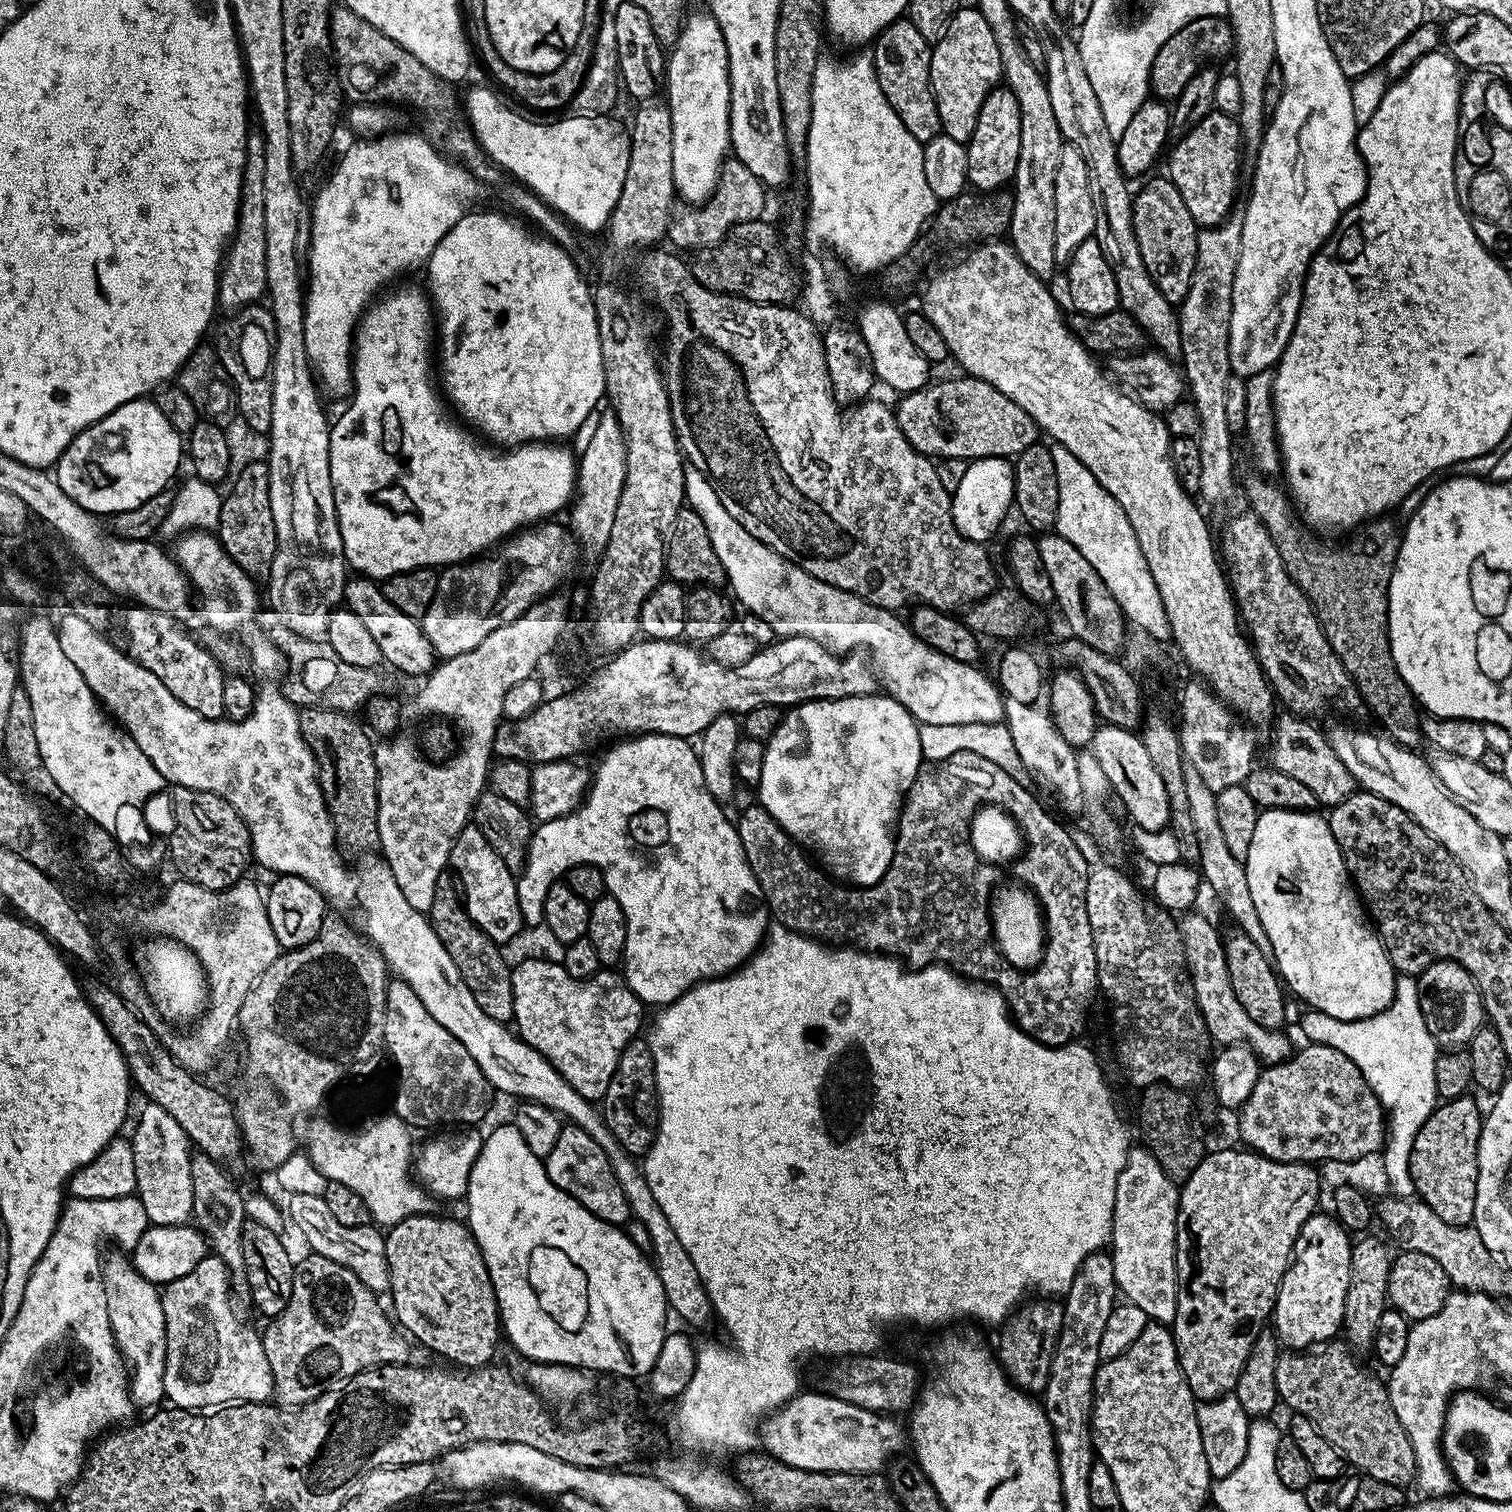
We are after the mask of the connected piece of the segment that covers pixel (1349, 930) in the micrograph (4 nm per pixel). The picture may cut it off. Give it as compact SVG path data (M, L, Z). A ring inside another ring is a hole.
M1266 808L1261 811L1258 826L1254 826L1254 839L1250 842L1250 854L1243 860L1246 882L1250 885L1250 898L1254 902L1254 910L1258 910L1258 922L1262 922L1262 930L1266 930L1266 938L1270 938L1272 947L1270 956L1287 991L1291 995L1293 992L1298 999L1305 1000L1309 1009L1326 1014L1335 1020L1370 1018L1374 1014L1386 1010L1386 1006L1390 1006L1390 1002L1394 998L1398 973L1386 954L1384 943L1366 915L1366 909L1348 875L1348 867L1344 864L1340 847L1330 830L1327 819L1323 815L1315 816L1316 814L1312 810L1291 812L1285 808Z

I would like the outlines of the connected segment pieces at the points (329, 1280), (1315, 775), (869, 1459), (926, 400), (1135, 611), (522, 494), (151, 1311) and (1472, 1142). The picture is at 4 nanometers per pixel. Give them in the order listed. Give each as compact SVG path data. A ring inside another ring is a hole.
M308 1254L305 1260L295 1261L290 1302L286 1302L286 1310L282 1314L267 1321L268 1329L262 1332L266 1360L270 1362L276 1383L274 1396L281 1405L295 1410L301 1404L308 1404L324 1392L329 1392L331 1388L339 1388L369 1368L378 1368L381 1364L409 1363L409 1337L397 1327L386 1308L384 1313L383 1306L376 1300L379 1300L377 1293L371 1292L358 1278L358 1274L350 1271L345 1264L315 1254Z
M1300 714L1277 715L1271 725L1272 731L1272 760L1271 767L1282 770L1282 774L1290 774L1298 782L1308 787L1310 794L1321 805L1335 806L1341 804L1347 796L1357 791L1356 779L1342 766L1342 762L1328 744L1327 735L1312 725L1311 719Z
M801 1391L763 1421L762 1444L768 1455L775 1456L790 1466L798 1466L798 1470L883 1473L890 1461L903 1453L900 1451L906 1448L906 1432L901 1425L900 1429L892 1421L895 1419L891 1415L871 1412L862 1406L854 1406L836 1396L820 1392Z
M960 374L957 380L940 380L929 382L922 388L908 390L903 393L900 405L895 405L896 421L910 446L918 450L923 456L946 460L981 460L982 458L994 458L1003 456L1015 458L1022 454L1030 446L1034 446L1041 439L1042 433L1037 428L1034 418L1018 406L1006 394L1002 394L990 382L982 382L976 376Z
M1058 443L1051 445L1054 458L1054 470L1058 474L1058 518L1055 531L1066 542L1074 542L1078 551L1086 557L1086 562L1098 570L1106 582L1110 594L1120 603L1124 619L1139 631L1150 634L1157 642L1167 641L1172 631L1168 625L1168 615L1162 606L1162 594L1154 586L1154 578L1146 566L1146 558L1138 546L1138 538L1118 502L1107 490L1066 450Z
M393 287L387 294L381 295L369 307L368 311L361 316L360 323L356 325L354 355L352 357L352 383L354 387L350 393L352 405L337 420L334 420L330 428L330 482L334 490L334 506L336 507L336 517L342 534L344 559L349 569L357 568L355 570L357 573L369 578L389 577L415 568L436 568L437 566L451 566L471 561L473 558L495 549L509 536L527 529L529 526L535 526L555 517L552 515L555 512L562 511L563 508L565 511L569 507L576 490L576 465L578 460L574 452L572 456L570 449L560 448L564 446L556 442L533 442L501 450L499 447L489 446L483 439L478 438L477 433L465 427L459 419L453 418L451 420L448 417L449 409L446 407L445 401L442 399L441 393L433 380L433 305L430 303L423 287L395 288Z
M112 1252L103 1257L102 1260L103 1268L101 1270L102 1282L105 1284L105 1294L106 1294L106 1307L110 1318L110 1326L113 1328L113 1336L116 1339L116 1346L118 1351L123 1357L123 1361L126 1365L127 1375L130 1377L130 1395L132 1398L133 1405L139 1406L140 1404L144 1408L151 1409L153 1406L151 1404L156 1404L159 1400L163 1401L165 1399L164 1394L164 1371L166 1370L166 1314L162 1314L162 1302L160 1301L162 1292L157 1285L148 1281L142 1276L142 1274L136 1272L136 1269L133 1268L131 1259L127 1255L120 1252Z
M1465 1094L1437 1103L1435 1110L1426 1118L1422 1130L1414 1138L1414 1146L1410 1150L1410 1178L1415 1195L1442 1218L1442 1222L1450 1222L1450 1226L1469 1226L1474 1218L1474 1202L1478 1190L1478 1142L1480 1141L1480 1125L1482 1108L1476 1105L1472 1094Z

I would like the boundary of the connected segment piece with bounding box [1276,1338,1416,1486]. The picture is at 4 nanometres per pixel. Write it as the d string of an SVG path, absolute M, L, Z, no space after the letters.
M1333 1338L1323 1344L1313 1344L1307 1350L1288 1350L1278 1358L1276 1371L1276 1389L1283 1403L1288 1403L1297 1416L1310 1418L1310 1422L1336 1447L1337 1452L1352 1464L1357 1473L1378 1478L1378 1482L1390 1482L1401 1486L1413 1483L1414 1448L1410 1446L1410 1438L1406 1430L1402 1430L1402 1422L1398 1422L1398 1414L1394 1414L1394 1406L1390 1406L1388 1390L1383 1379L1371 1376L1354 1355L1347 1343Z

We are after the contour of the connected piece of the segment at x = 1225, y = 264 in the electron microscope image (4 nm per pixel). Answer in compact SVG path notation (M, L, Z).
M1232 214L1214 228L1206 228L1196 233L1196 261L1190 290L1184 303L1179 305L1180 333L1182 334L1182 354L1179 363L1182 365L1184 382L1190 402L1198 410L1200 419L1200 453L1202 454L1202 482L1198 493L1201 501L1209 500L1220 504L1232 492L1232 440L1234 434L1226 422L1226 382L1234 375L1230 366L1230 310L1234 294L1234 270L1238 266L1238 254L1242 242L1243 215Z

